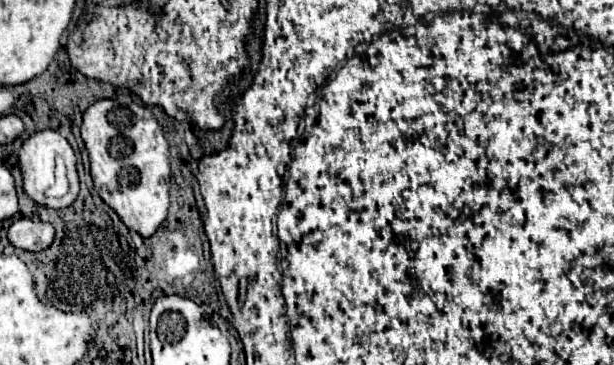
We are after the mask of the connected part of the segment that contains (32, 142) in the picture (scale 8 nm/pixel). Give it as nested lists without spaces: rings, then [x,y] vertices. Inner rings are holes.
[[[51,129],[33,133],[31,137],[27,137],[23,141],[23,145],[19,149],[19,169],[21,169],[21,175],[23,175],[23,191],[25,191],[25,195],[31,201],[35,201],[39,205],[45,205],[45,207],[51,207],[51,209],[69,207],[77,199],[77,193],[79,193],[79,179],[77,179],[75,163],[77,163],[75,161],[75,153],[73,153],[69,141],[63,135],[59,135],[57,131],[51,131]],[[59,155],[65,159],[65,165],[69,167],[69,193],[59,197],[59,199],[47,199],[45,191],[55,183],[55,159]]]

